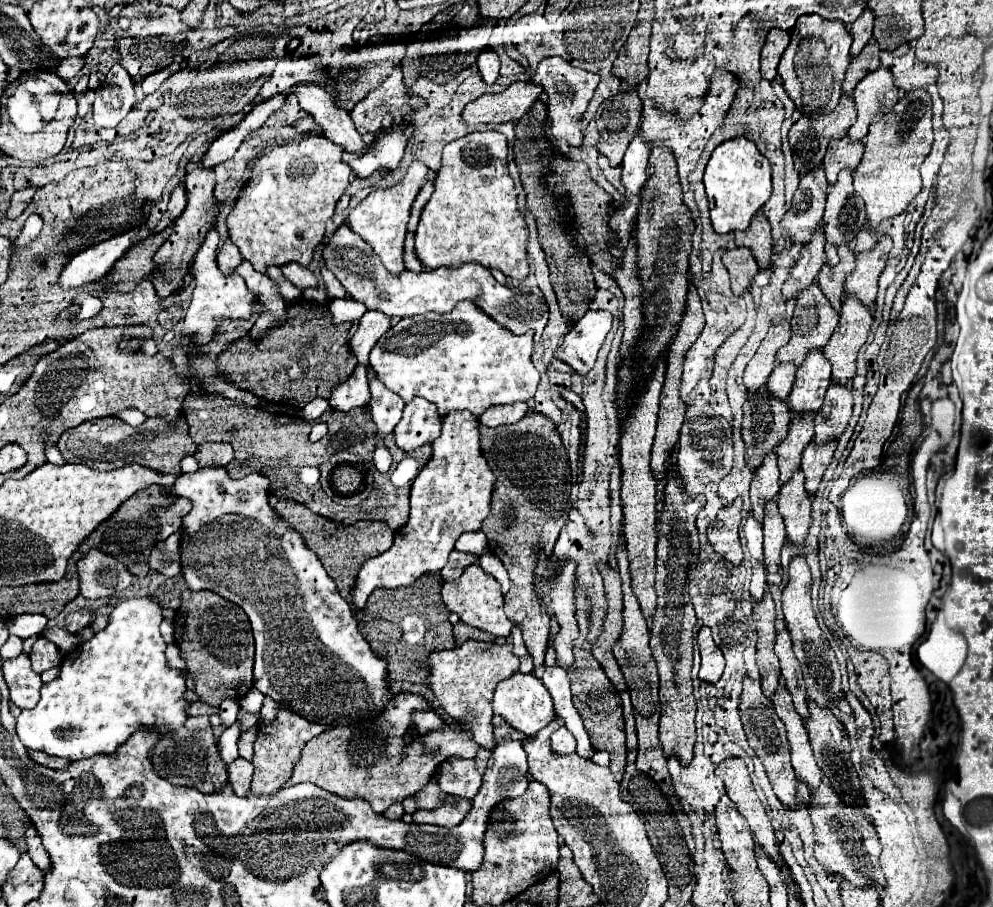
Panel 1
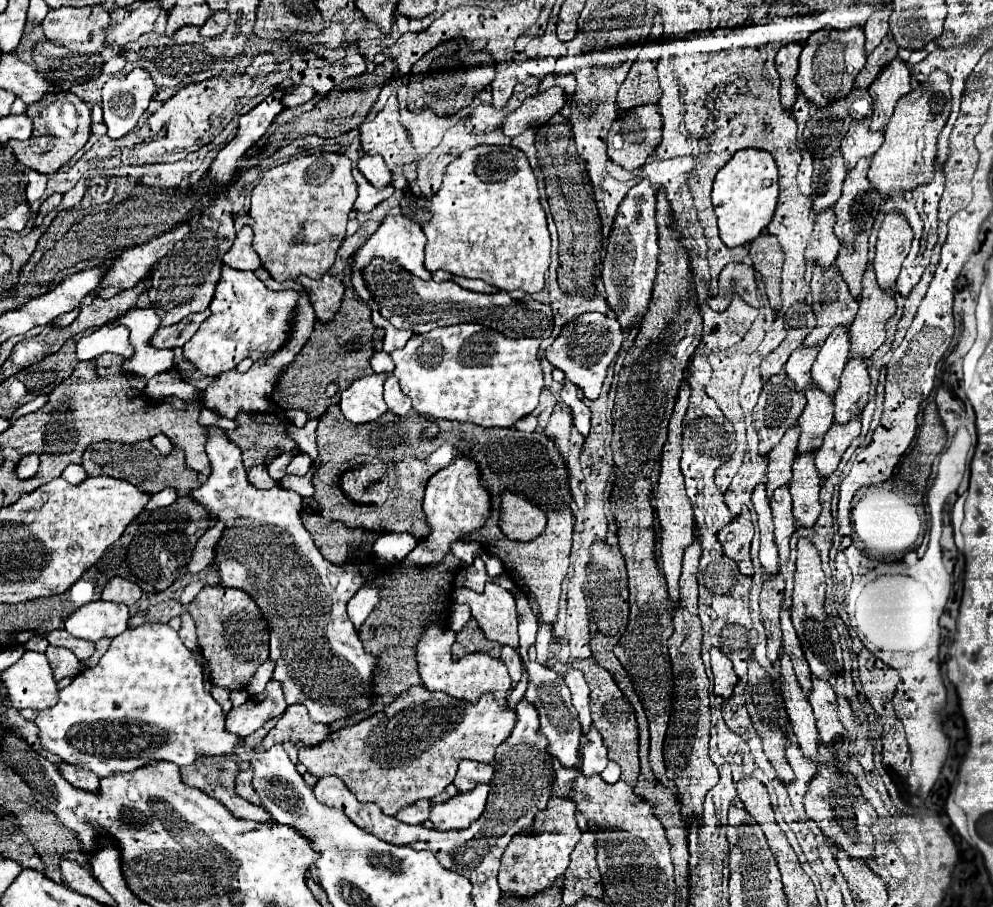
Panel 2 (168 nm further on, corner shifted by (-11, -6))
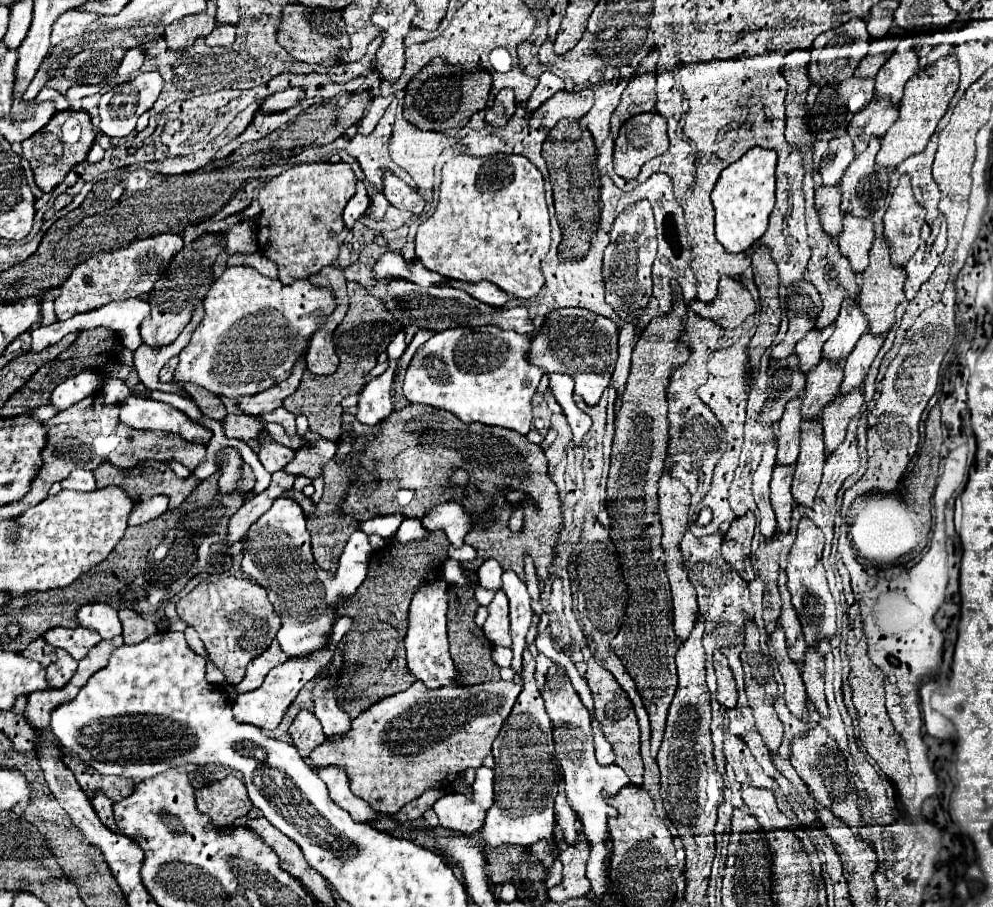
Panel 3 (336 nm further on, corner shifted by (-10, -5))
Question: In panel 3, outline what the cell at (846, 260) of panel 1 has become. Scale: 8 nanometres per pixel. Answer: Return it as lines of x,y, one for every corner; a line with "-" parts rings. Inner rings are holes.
846,213
844,227
838,237
838,245
844,257
850,259
854,273
862,273
868,265
868,251
874,241
874,225
870,217
854,217

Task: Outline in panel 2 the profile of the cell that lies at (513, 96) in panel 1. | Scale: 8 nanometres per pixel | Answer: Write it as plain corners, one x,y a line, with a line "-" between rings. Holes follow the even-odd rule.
549,88
547,92
535,94
535,96
527,96
523,100
523,104
507,114
507,118
503,120
503,134
507,136
517,136
521,132
525,132
531,126
539,126
545,124
555,112
559,112
567,102
567,96
561,88

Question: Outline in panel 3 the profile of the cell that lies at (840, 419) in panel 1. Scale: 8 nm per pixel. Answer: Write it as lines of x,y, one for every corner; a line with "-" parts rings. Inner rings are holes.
866,331
858,339
856,347
852,349
852,353
844,361
844,381
840,387
842,393
848,393
850,389
862,387
866,373
868,373
874,357
878,355
884,339
886,339
884,335
872,335
870,331

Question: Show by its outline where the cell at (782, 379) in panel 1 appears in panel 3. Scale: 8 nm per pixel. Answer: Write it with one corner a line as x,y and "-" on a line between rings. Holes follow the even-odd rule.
834,323
824,327
824,329
820,329
820,331
818,329
808,331
806,337
796,343
794,351
796,351
798,359
800,359
800,369
804,373
808,373
810,369
814,369
820,363
820,359
822,359
822,345
828,341
828,337
832,333
834,333

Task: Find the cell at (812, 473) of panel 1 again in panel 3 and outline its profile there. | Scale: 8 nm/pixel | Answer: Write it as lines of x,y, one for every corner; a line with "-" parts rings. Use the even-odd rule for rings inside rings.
854,389
854,393
848,393
848,397
840,397
838,393
836,399
830,401
830,405
822,411
824,443
828,455
844,441
846,425
860,411
862,403
864,403
864,389

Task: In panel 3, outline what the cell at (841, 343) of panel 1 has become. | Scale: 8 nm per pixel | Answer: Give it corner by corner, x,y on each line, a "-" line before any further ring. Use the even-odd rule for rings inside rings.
884,235
876,237
870,249
870,265
866,267
860,279
860,295
858,295
858,303
870,325
870,333
886,333
894,325
896,307
898,303
904,301
904,281
906,271
902,265
894,265
890,261
890,245
886,243
886,237

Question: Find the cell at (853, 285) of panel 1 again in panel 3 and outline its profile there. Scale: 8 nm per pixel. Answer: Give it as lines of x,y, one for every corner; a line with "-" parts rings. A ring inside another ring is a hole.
902,175
884,215
884,235
890,243
890,257
894,265
904,265
916,253
924,217
926,211
914,199
910,177

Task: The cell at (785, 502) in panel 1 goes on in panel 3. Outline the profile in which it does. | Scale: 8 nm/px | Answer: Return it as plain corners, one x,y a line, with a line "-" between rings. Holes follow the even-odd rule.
820,419
804,421
802,445
796,461
794,483
792,483
792,497
800,505
812,507
820,479
822,479
824,463
826,463
826,449
824,449
824,437
822,437
822,423

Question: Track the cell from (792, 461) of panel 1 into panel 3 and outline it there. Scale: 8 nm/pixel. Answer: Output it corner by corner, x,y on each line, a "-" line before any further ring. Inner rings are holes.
820,361
810,373
806,373
806,397
802,403
804,421
820,417
822,409
834,399
842,383
842,365
830,365

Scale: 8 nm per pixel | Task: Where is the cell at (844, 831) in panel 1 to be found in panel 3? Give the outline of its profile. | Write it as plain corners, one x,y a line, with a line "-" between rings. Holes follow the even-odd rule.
820,725
810,727
806,733
796,735
792,739
792,765
802,777
802,781
808,785
808,789
814,793
816,801
828,807
836,817
840,819
860,819
860,805
858,805
858,793
854,785
854,777
850,775
846,767
846,759
840,753
834,737

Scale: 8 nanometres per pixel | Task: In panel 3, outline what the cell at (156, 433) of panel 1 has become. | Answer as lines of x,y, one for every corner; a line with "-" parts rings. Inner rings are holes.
144,461
144,463
138,463
134,469
130,471
120,471
116,469
112,463
102,463
96,471
94,471
94,477
96,477
96,483
98,483
98,489
104,489
108,485
114,485
114,487
120,487
126,491
126,495
138,503
138,501
144,501
144,499
150,499
154,495
166,495
170,499
170,505
168,509
176,509
188,495
190,491
198,485
198,479
192,475
188,479
180,479
176,477
176,473
170,469
168,463
160,463
160,461

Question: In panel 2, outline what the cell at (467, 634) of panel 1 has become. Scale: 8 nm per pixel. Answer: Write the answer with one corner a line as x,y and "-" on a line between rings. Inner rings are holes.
471,618
467,622
467,626
457,632
457,638
455,638
455,644
453,644
453,658
459,660
471,652
487,652
491,656
499,656
501,654
501,644
499,642
491,642
485,638
485,634
481,632
481,628
477,626
477,622

